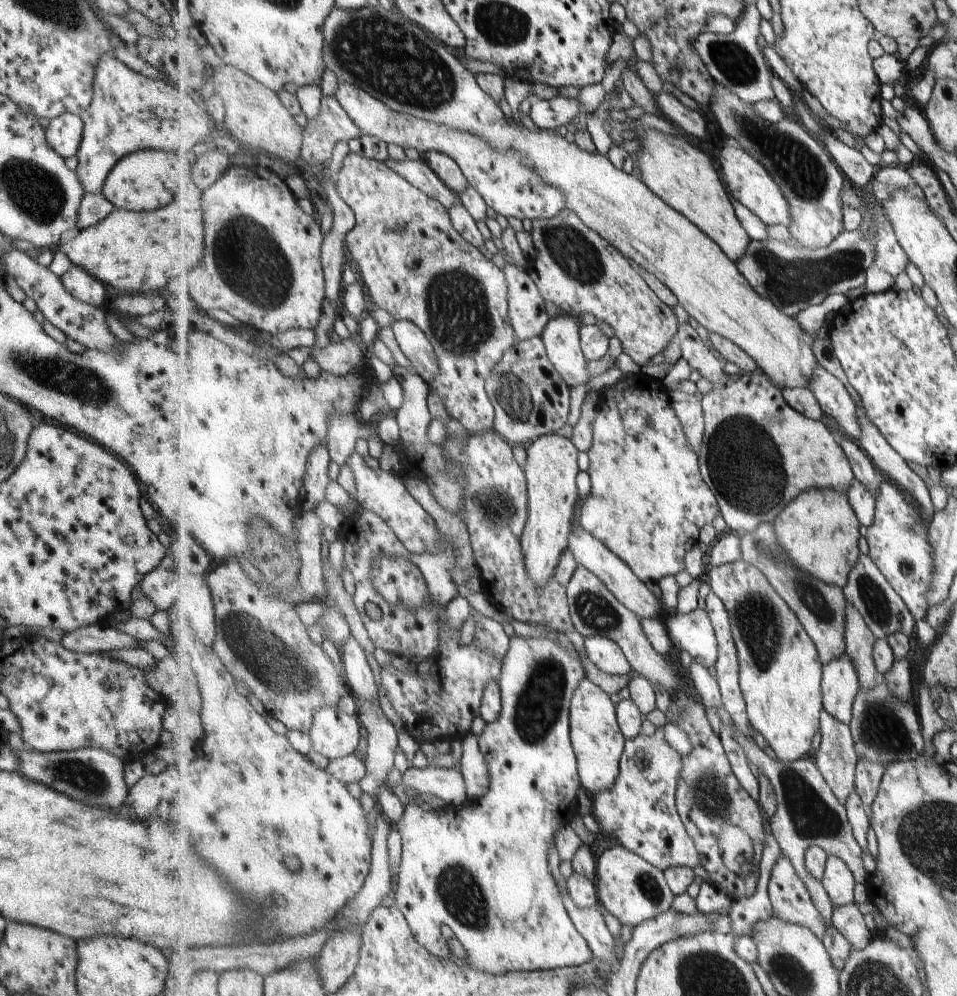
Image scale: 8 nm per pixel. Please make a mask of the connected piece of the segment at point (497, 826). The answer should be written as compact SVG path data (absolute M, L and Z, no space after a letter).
M516 635L510 639L510 647L502 663L503 672L499 680L502 690L501 712L497 720L486 723L485 730L477 736L481 752L484 754L492 776L489 792L480 799L469 799L460 806L461 810L457 810L457 814L452 809L445 813L433 809L423 810L415 801L411 801L407 805L403 818L396 826L402 836L402 861L395 892L395 904L408 919L408 925L411 927L412 933L416 935L417 942L434 957L441 959L442 962L449 960L452 954L448 940L445 940L443 930L441 930L441 926L446 924L467 949L469 957L466 958L466 963L478 971L498 975L513 971L544 971L579 966L593 959L594 952L589 946L588 940L581 934L580 930L577 930L576 924L573 924L566 906L563 906L560 888L557 887L553 874L549 871L547 850L551 844L556 846L556 830L560 826L571 823L573 816L577 814L575 796L577 796L579 788L582 787L582 782L578 771L578 758L572 741L570 710L573 693L576 692L577 686L585 678L585 668L579 664L574 653L563 650L553 640L542 637L537 639L525 638Z

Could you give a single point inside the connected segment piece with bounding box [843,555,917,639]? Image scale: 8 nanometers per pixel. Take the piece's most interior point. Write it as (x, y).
(868, 590)

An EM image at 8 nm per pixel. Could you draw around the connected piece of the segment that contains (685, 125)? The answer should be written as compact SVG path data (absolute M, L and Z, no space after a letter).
M660 92L656 98L659 108L674 124L695 138L703 138L707 134L707 122L697 110L687 108L683 102L669 92Z

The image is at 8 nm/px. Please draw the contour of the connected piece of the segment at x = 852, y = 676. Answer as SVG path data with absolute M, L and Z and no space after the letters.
M847 653L824 665L822 687L825 709L849 724L861 686L858 670Z

